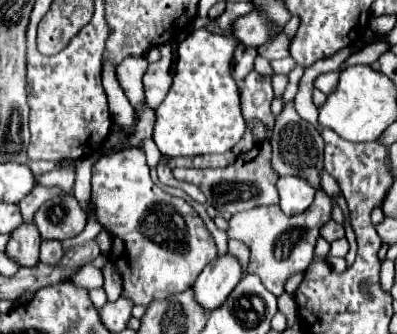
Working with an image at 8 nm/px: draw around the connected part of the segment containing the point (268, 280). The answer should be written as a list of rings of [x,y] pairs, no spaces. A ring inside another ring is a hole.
[[[316,191],[316,199],[310,209],[300,215],[286,217],[278,205],[256,207],[238,215],[232,215],[228,227],[229,239],[240,239],[250,249],[248,273],[260,277],[262,285],[276,297],[284,293],[284,283],[290,275],[304,271],[314,259],[314,245],[320,237],[320,227],[332,219],[332,197],[326,191]]]

